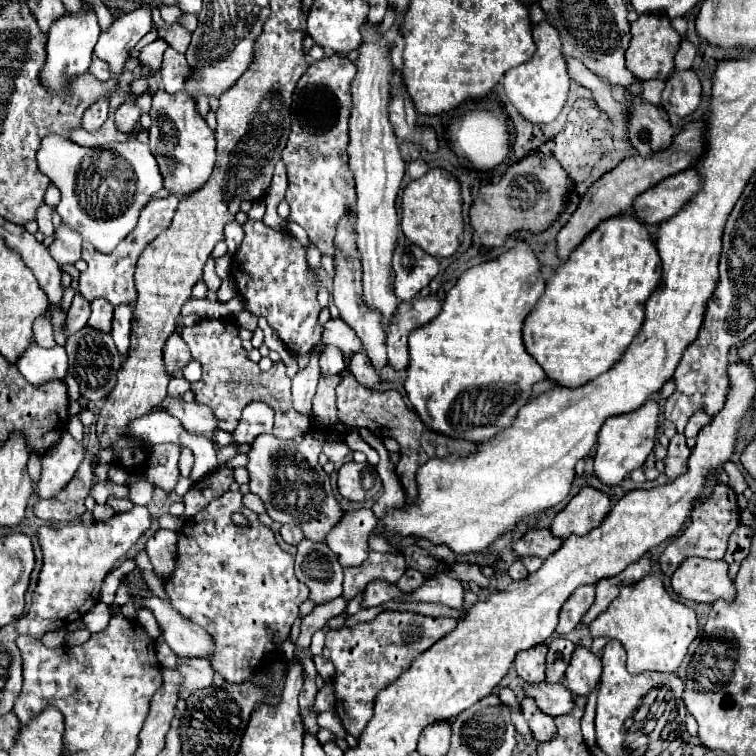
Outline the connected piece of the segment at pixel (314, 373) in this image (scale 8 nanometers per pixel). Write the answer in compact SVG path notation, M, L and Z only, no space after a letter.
M313 348L311 360L303 372L297 372L293 378L293 404L299 412L311 410L311 400L315 396L315 388L319 382L319 348Z

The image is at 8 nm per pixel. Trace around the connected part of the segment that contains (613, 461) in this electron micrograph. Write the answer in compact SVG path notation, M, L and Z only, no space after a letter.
M655 400L645 402L641 408L629 414L607 418L599 430L597 450L595 450L595 476L605 486L619 486L635 468L643 468L647 456L653 452L657 430L659 430L659 404Z

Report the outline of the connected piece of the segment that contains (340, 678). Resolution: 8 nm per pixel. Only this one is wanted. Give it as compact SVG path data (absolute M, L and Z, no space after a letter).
M387 610L371 622L359 622L353 626L343 626L339 630L329 630L323 654L335 664L335 710L343 722L343 728L357 738L373 716L373 700L377 692L397 680L397 676L427 650L427 644L433 644L449 634L455 624L455 618L433 618L415 612Z

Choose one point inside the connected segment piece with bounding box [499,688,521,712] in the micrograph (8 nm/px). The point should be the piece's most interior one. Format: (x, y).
(507, 697)

